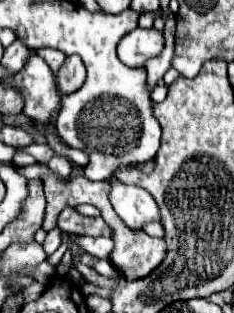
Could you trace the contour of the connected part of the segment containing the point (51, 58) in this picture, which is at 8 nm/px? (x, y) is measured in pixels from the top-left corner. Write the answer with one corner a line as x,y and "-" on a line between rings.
40,48
36,54
46,60
46,64
54,70
54,74
56,74
58,68
62,66
62,62
66,60
66,56
64,56
60,50
54,50
54,48

